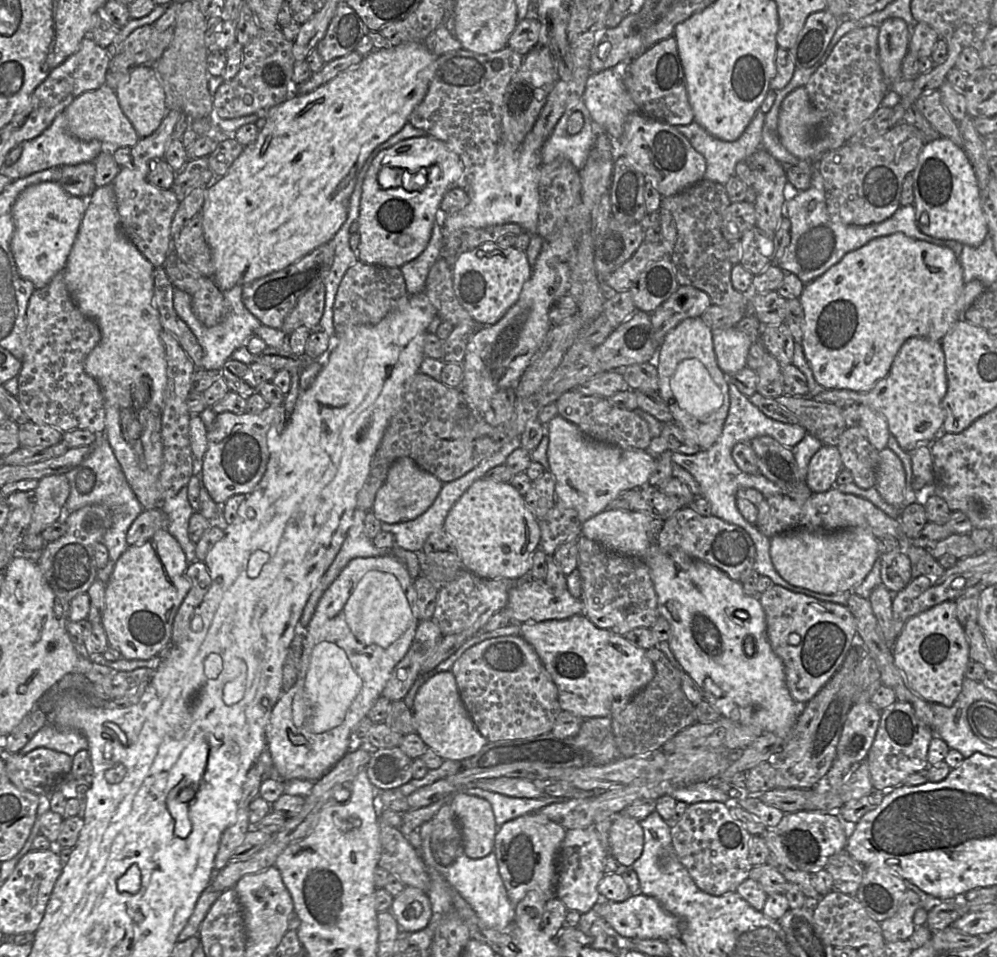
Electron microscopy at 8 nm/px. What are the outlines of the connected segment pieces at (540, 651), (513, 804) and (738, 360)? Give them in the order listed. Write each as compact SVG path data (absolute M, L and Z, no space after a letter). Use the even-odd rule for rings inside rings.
M582 614L562 620L525 622L521 624L519 635L534 648L557 686L562 710L581 718L612 718L655 676L655 668L646 655L647 650L635 646L623 635L595 626Z
M469 788L462 790L462 792L483 798L491 804L497 830L504 823L512 819L525 814L538 812L546 806L546 800L510 797L480 788Z
M736 327L712 332L717 363L725 375L734 375L746 367L748 352L755 339Z

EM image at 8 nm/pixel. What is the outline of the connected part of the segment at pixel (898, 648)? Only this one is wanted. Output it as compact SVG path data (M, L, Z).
M944 601L910 618L892 648L894 663L908 687L928 703L951 707L962 690L970 661L969 644L957 618L956 603Z

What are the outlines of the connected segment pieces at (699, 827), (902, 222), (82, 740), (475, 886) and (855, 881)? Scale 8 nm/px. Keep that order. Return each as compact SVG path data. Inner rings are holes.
M698 802L687 806L681 819L671 827L672 845L696 886L703 892L721 896L736 892L752 869L749 860L751 834L723 802Z
M817 166L813 167L811 186L807 190L799 191L792 199L785 201L783 210L784 216L787 216L791 223L791 240L778 261L777 267L784 272L795 274L804 285L824 274L847 253L861 248L873 239L897 232L914 239L949 247L958 258L963 251L964 245L956 240L933 238L922 233L916 224L914 205L900 206L890 218L867 226L847 225L833 221L827 211L824 180Z
M47 723L18 753L24 755L40 747L62 752L73 758L78 751L88 750L88 741L79 731L61 731Z
M427 821L419 826L419 832L422 844L420 855L423 858L426 867L434 868L453 886L462 897L472 906L479 918L490 928L499 931L508 931L509 926L514 923L515 909L510 901L502 877L499 873L496 854L490 853L480 859L472 859L464 853L456 858L449 866L438 863L431 849L432 822Z
M845 851L831 856L825 869L833 878L834 889L849 895L855 895L865 874L865 867Z

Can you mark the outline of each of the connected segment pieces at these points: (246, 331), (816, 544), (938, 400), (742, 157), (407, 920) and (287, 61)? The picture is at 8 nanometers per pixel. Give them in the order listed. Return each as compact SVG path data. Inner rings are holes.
M236 285L231 289L222 291L226 303L224 319L213 327L206 327L194 315L191 308L191 296L177 288L173 291L173 307L178 317L189 327L203 350L201 369L220 370L223 364L231 359L232 353L254 335L257 328L262 325L260 321L245 307L242 302L242 286Z
M861 527L832 532L800 528L775 535L770 544L771 561L784 580L827 595L852 592L869 574L878 556L877 538Z
M921 337L908 338L896 354L890 371L868 392L849 389L824 390L813 397L818 402L868 406L884 415L889 432L896 438L900 447L911 452L920 444L931 445L935 434L945 419L942 401L947 391L945 357L940 341Z
M758 110L743 134L735 141L729 142L718 139L708 133L698 123L674 126L690 142L692 147L706 160L704 179L725 185L735 175L735 167L738 162L746 161L754 152L762 147L762 129L765 123L765 114Z
M405 886L404 890L394 897L390 911L405 932L424 929L432 916L427 893L412 886Z
M281 27L243 46L243 59L238 73L233 79L223 81L212 96L215 117L233 119L265 113L287 98L296 96L296 84L292 81L295 64L292 48L293 41L283 36Z

